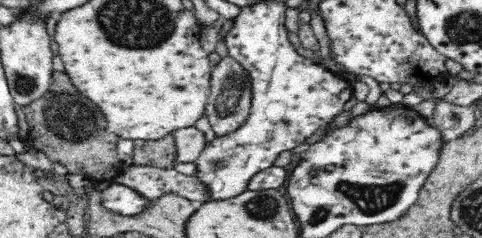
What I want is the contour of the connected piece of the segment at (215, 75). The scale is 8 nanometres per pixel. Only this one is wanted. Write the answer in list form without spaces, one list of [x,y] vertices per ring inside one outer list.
[[[227,53],[221,57],[209,74],[210,95],[206,104],[206,116],[215,135],[222,136],[233,132],[243,125],[251,114],[252,80],[250,72],[241,64],[240,60]]]

